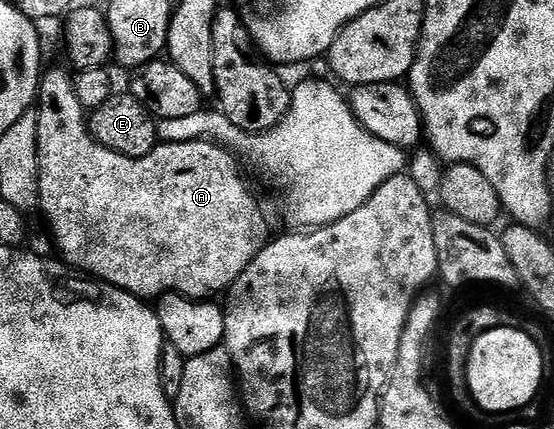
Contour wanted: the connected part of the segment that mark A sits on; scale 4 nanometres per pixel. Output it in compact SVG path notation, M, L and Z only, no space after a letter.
M46 70L42 74L39 102L35 107L37 124L39 125L39 169L41 170L39 173L39 193L41 194L39 211L40 214L45 214L45 219L49 222L49 231L53 234L53 243L57 246L58 253L75 270L86 271L89 277L94 280L107 283L110 287L118 287L119 290L131 293L146 301L153 301L170 293L185 295L188 299L205 301L210 297L217 297L213 295L219 294L220 291L221 294L228 292L233 282L244 273L247 265L251 265L253 258L261 252L261 248L270 238L269 223L265 220L264 213L261 212L260 201L253 196L248 181L241 176L240 165L242 166L242 164L239 162L238 156L225 147L220 147L217 143L203 139L187 143L158 142L154 151L147 153L147 157L139 157L138 159L115 153L94 141L93 135L89 131L89 120L85 107L79 105L79 97L75 97L73 75L68 70L65 71Z

